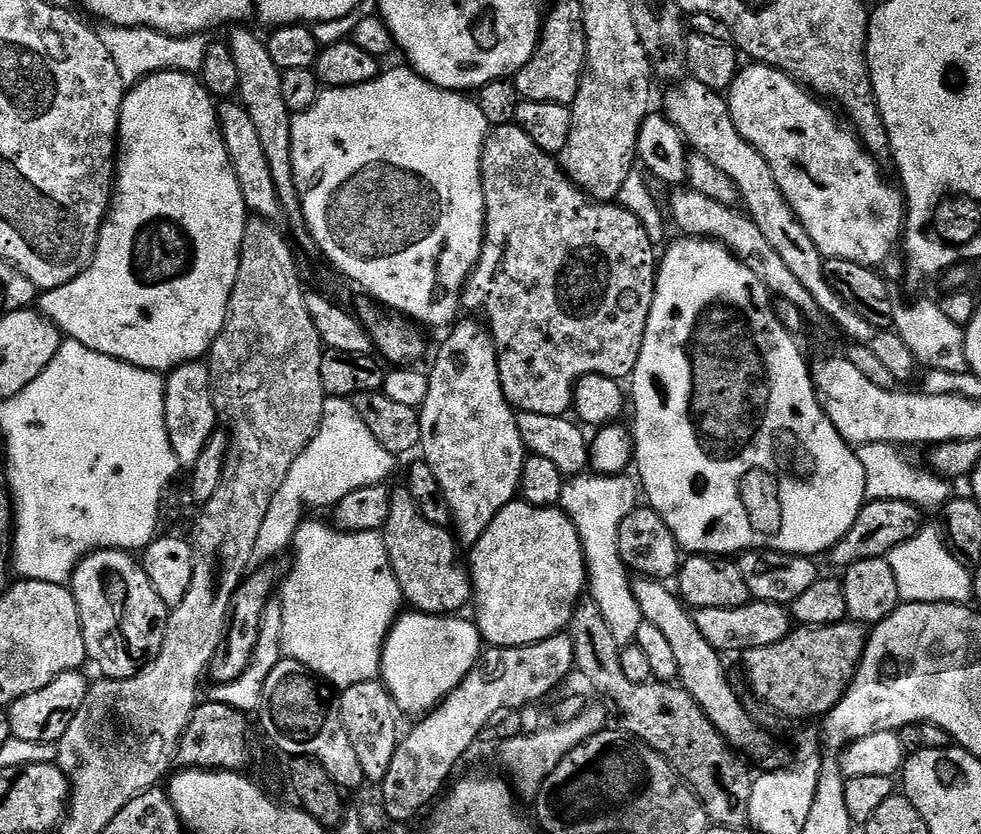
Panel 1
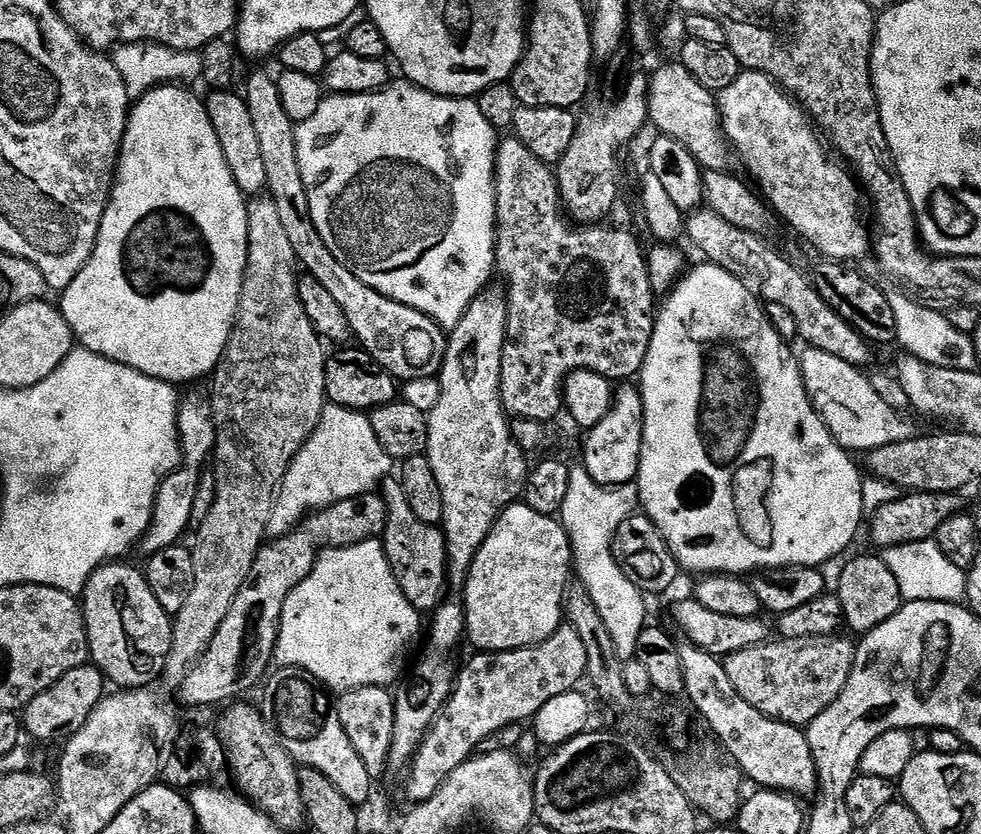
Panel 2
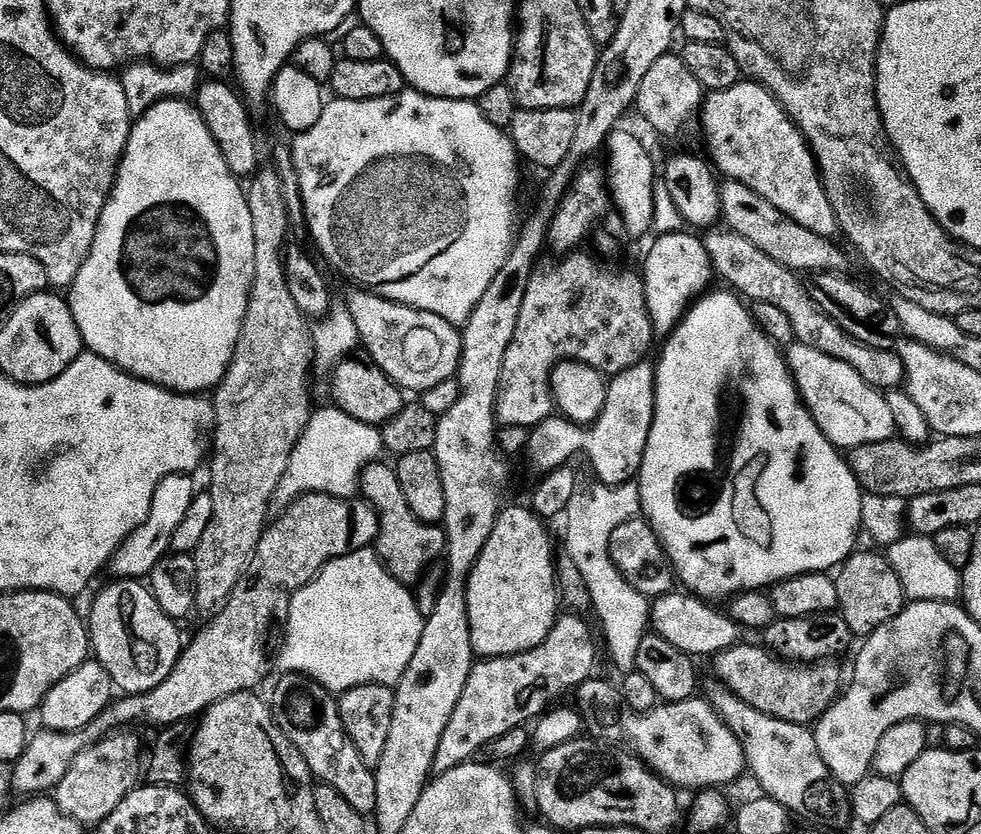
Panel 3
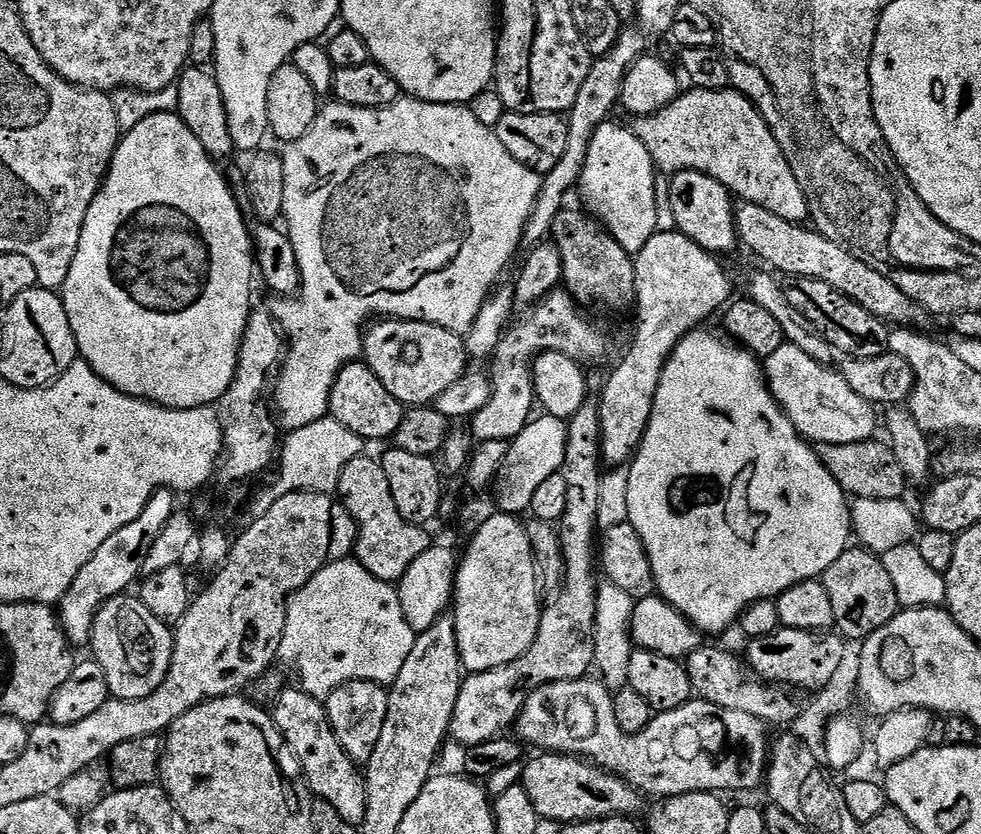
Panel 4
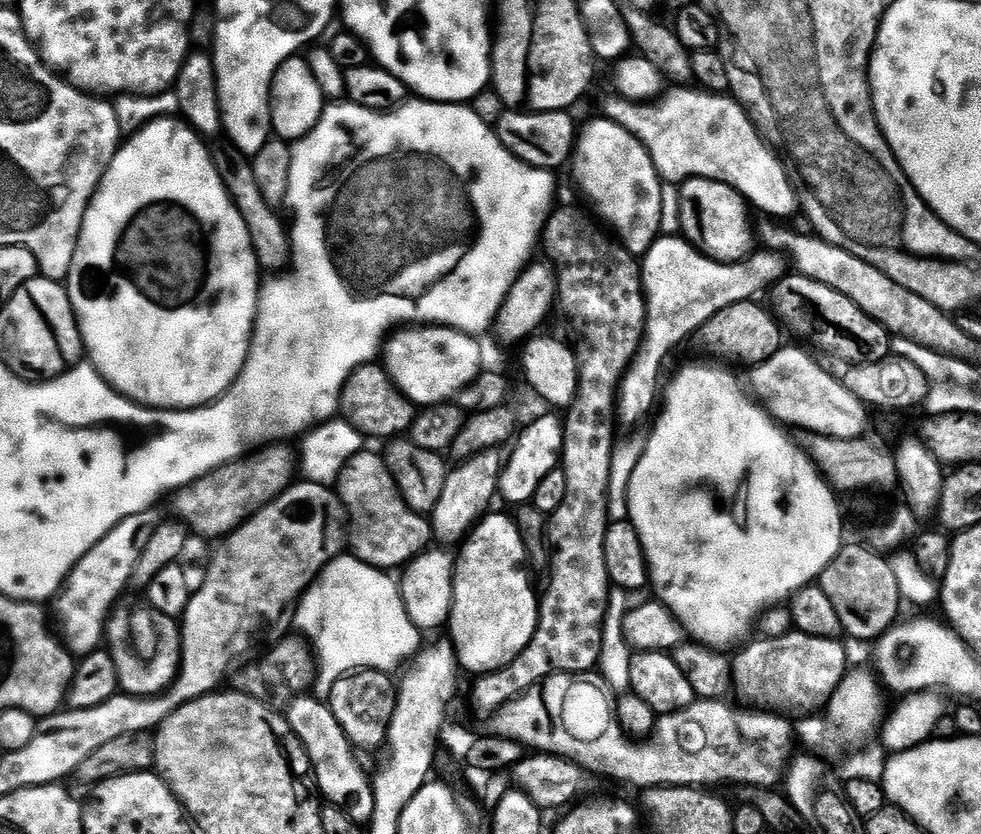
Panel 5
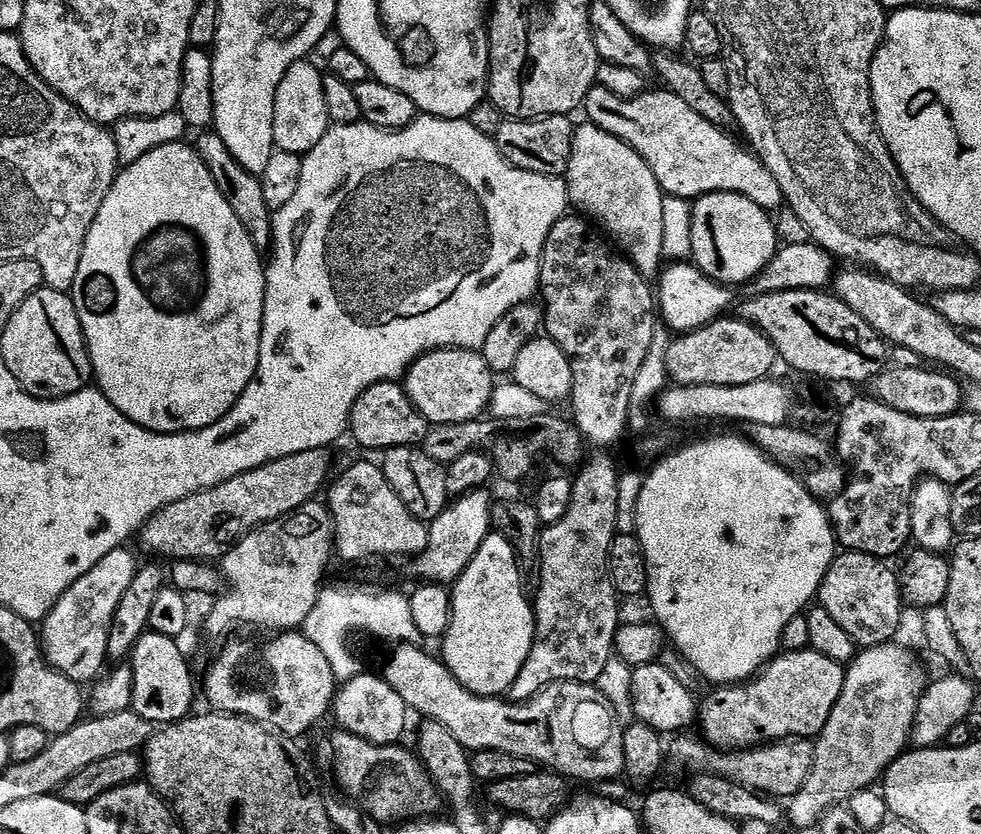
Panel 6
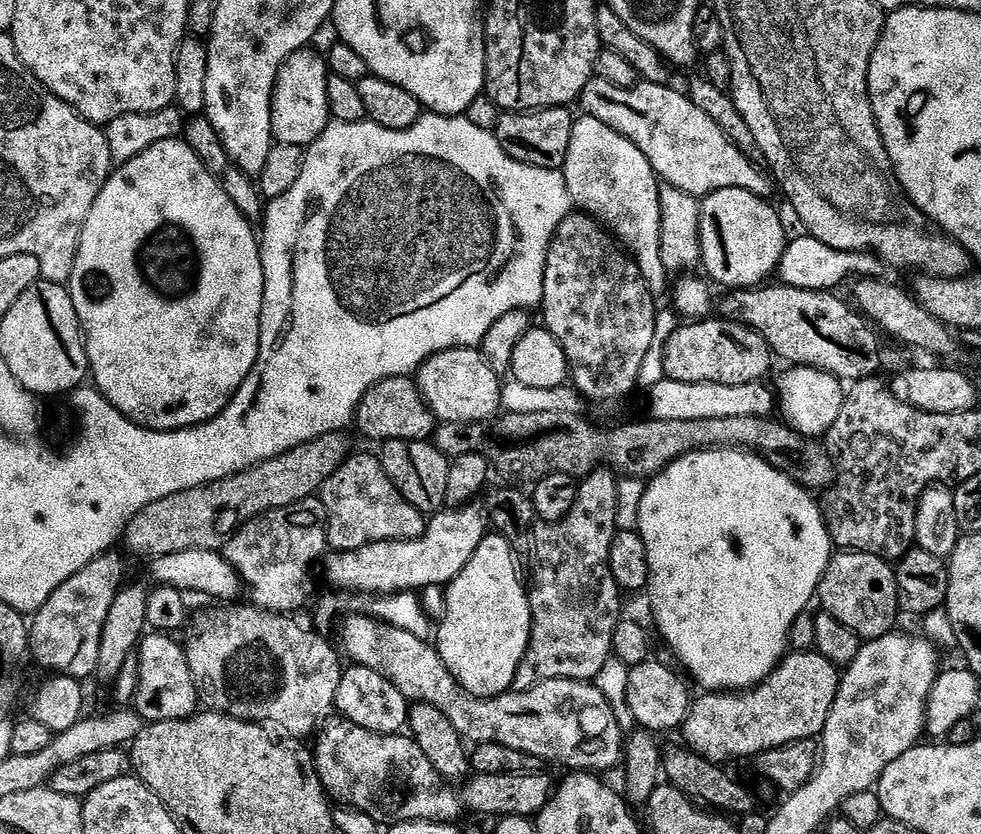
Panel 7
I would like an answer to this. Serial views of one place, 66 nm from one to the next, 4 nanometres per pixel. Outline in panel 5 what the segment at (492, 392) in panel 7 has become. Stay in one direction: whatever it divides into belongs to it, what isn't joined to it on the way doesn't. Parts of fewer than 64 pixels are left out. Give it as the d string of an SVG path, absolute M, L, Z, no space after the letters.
M414 326L396 335L391 337L392 352L383 353L383 363L390 379L413 405L447 405L455 401L452 399L463 388L470 387L482 376L486 352L480 349L480 344L476 341L479 339L475 335L460 332L457 328L439 326Z

